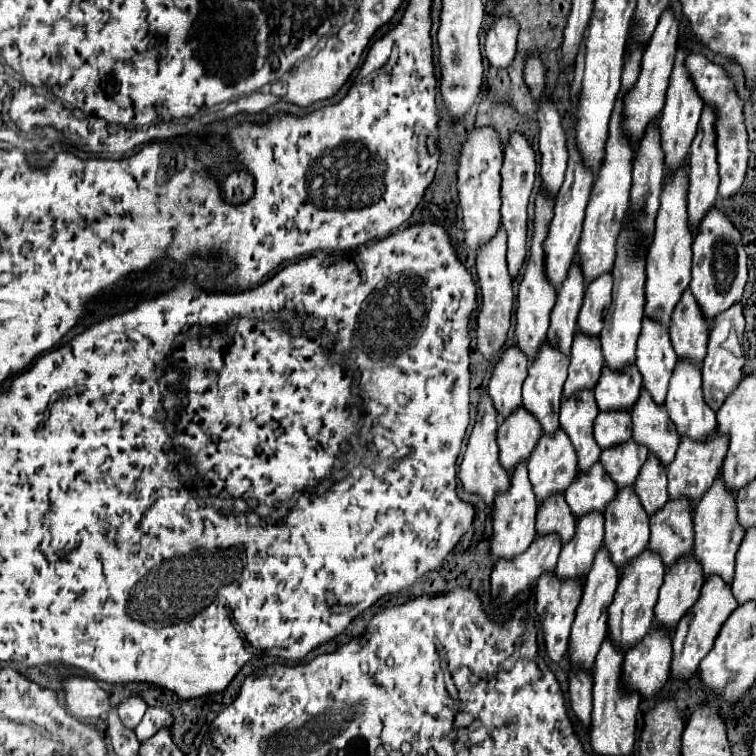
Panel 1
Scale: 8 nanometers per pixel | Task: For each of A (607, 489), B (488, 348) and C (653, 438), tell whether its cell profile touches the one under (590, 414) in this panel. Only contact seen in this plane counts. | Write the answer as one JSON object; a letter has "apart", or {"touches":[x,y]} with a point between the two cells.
{"A":{"touches":[589,467]},"B":"apart","C":"apart"}

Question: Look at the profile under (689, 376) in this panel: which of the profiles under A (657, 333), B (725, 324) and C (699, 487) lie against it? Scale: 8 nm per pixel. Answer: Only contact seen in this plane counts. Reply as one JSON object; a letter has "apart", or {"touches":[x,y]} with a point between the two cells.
{"A":{"touches":[669,379]},"B":{"touches":[702,390]},"C":{"touches":[696,438]}}

